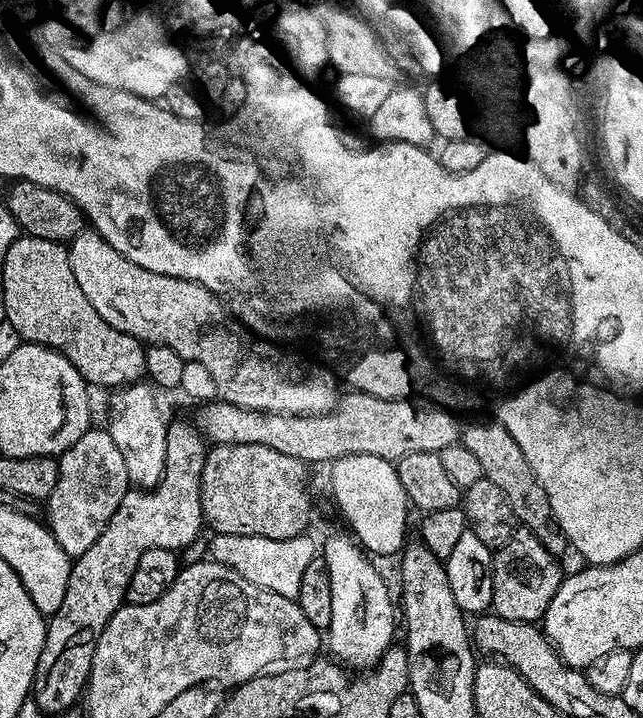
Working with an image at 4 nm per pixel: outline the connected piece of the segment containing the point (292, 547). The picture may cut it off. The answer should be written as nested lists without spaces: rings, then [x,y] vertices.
[[[305,534],[296,539],[274,540],[253,536],[234,536],[231,540],[216,540],[212,546],[211,561],[232,569],[244,580],[260,588],[268,589],[280,597],[297,601],[302,577],[311,562],[318,558],[318,542]]]

